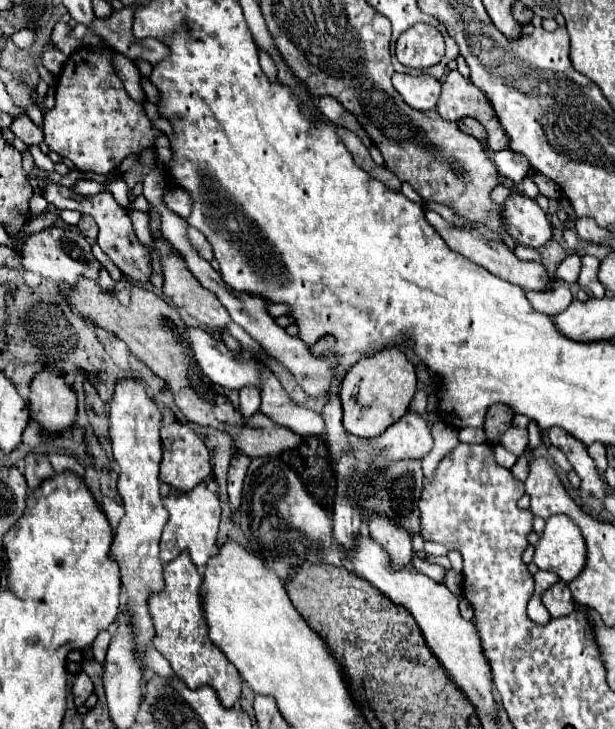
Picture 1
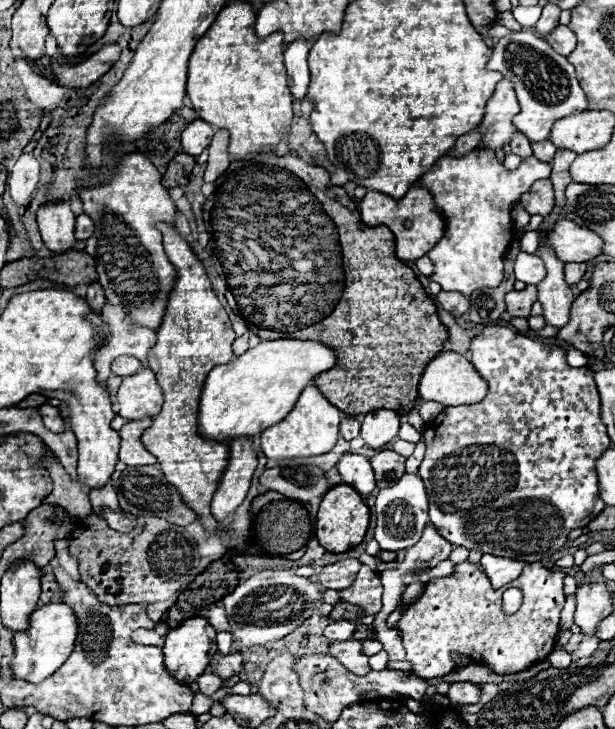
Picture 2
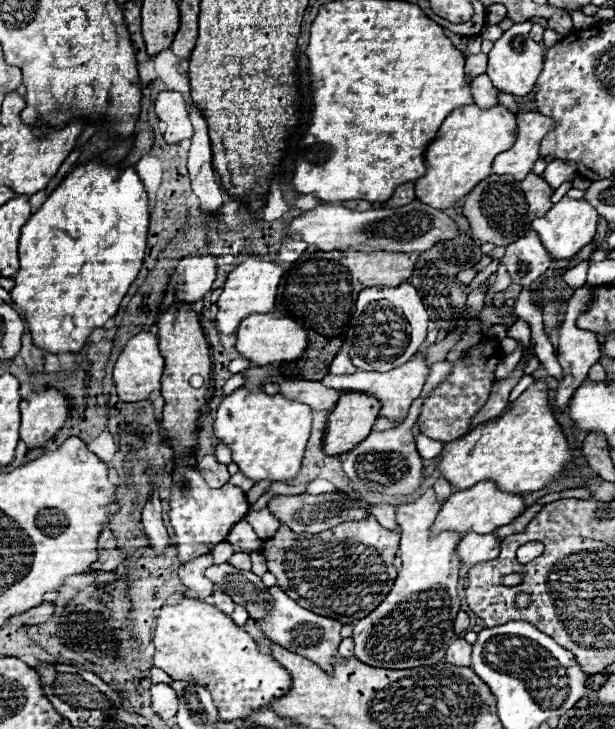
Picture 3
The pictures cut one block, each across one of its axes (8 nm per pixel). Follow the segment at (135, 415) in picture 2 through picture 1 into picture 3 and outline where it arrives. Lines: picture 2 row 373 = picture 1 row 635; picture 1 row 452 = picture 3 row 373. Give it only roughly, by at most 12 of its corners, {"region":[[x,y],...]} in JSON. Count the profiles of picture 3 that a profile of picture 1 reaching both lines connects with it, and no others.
{"region":[[140,332],[114,366],[122,402],[160,390],[158,338]]}

